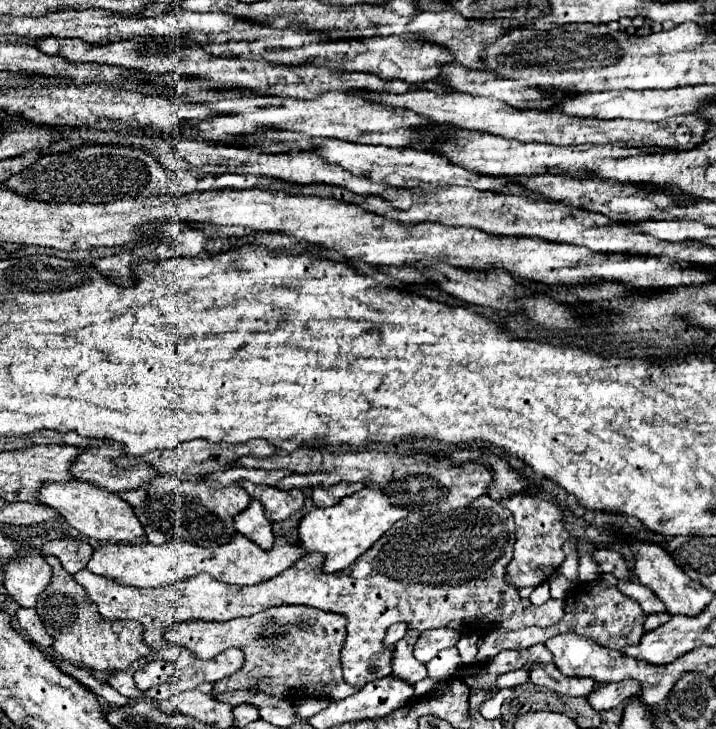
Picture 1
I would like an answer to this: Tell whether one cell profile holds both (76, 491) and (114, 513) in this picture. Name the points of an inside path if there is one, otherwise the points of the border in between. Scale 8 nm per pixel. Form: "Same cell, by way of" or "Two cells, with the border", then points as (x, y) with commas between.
Same cell, by way of (94, 502)

